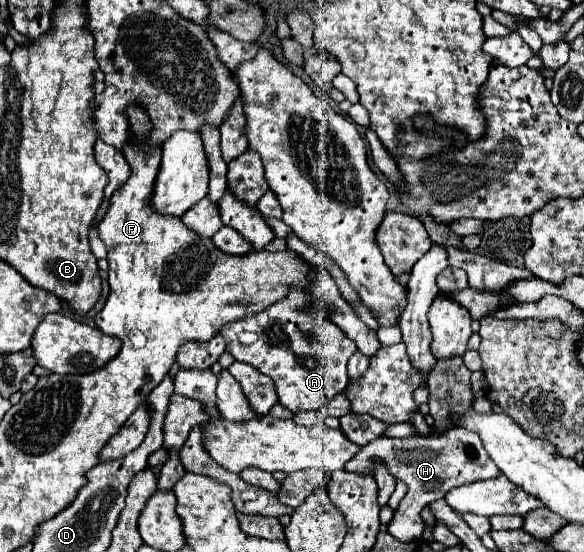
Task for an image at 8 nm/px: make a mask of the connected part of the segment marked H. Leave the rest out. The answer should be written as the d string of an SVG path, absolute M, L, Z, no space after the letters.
M451 428L447 434L433 434L427 438L421 438L417 434L409 438L399 438L395 458L393 458L393 438L375 438L365 448L361 448L357 456L349 460L349 464L345 464L345 470L373 476L377 462L385 464L391 476L405 482L409 500L399 502L399 510L395 512L393 524L399 530L403 526L409 526L409 530L417 528L415 534L423 534L425 530L425 520L421 518L419 512L429 502L443 498L451 488L457 488L461 484L469 484L475 480L487 480L487 478L501 474L499 468L489 458L487 450L483 448L481 438L467 428Z

